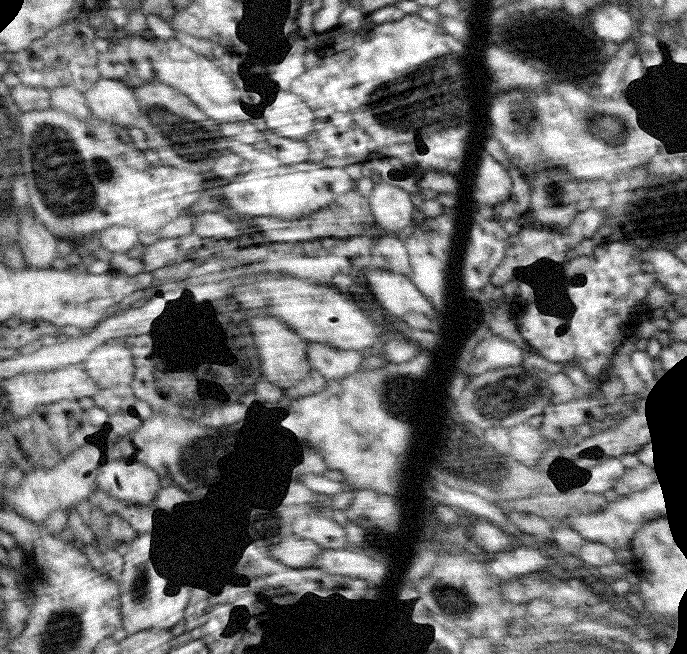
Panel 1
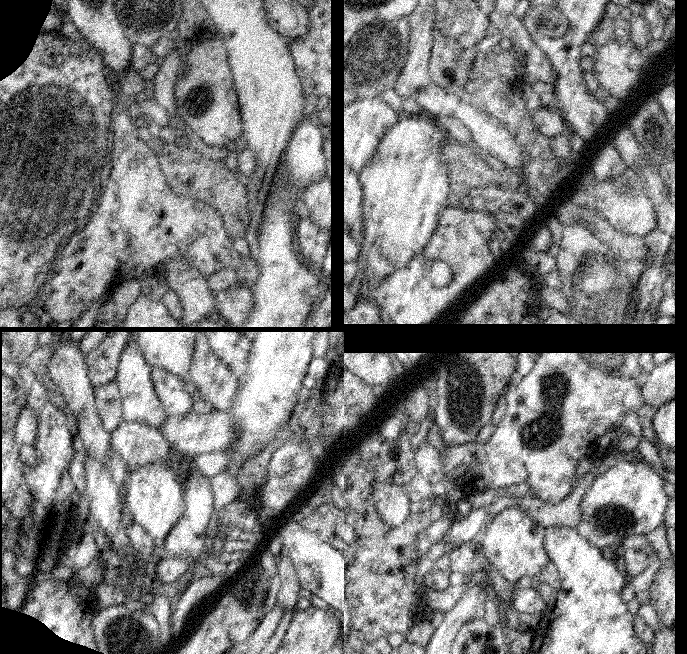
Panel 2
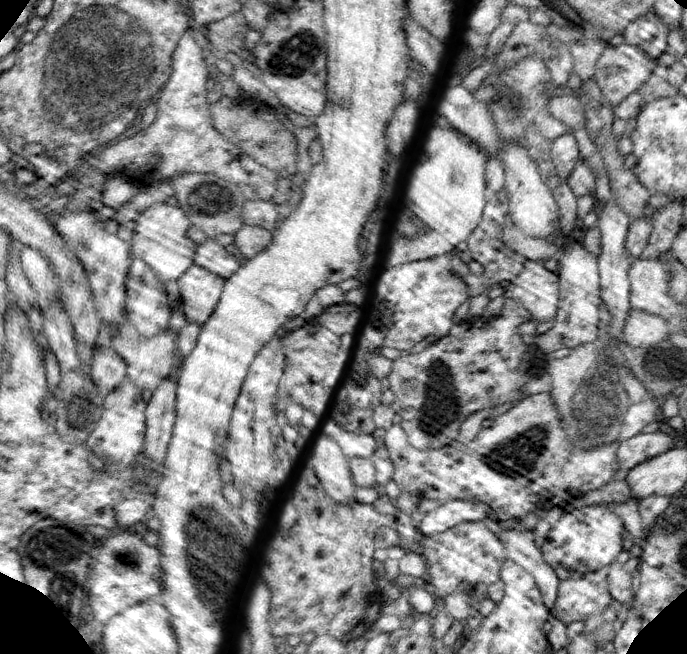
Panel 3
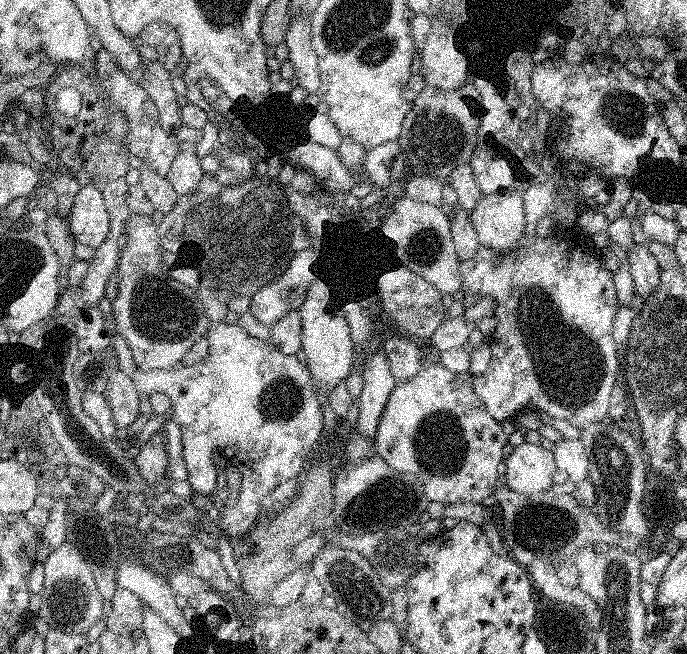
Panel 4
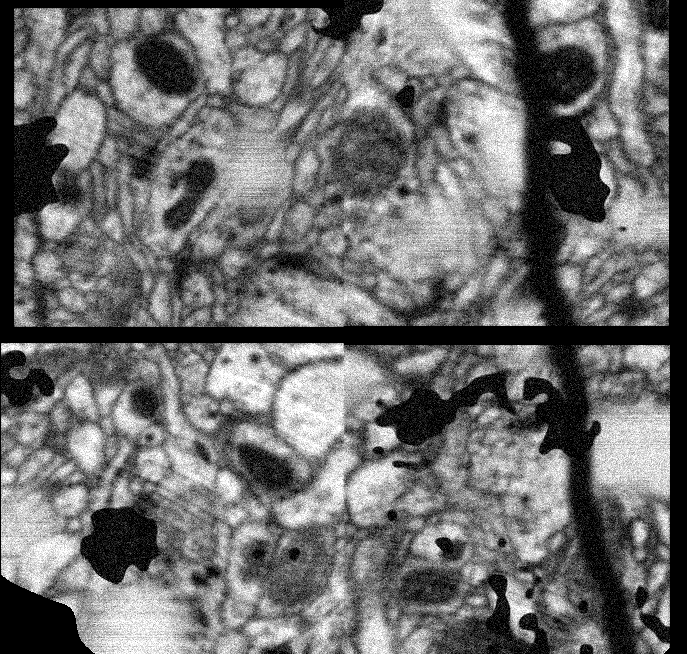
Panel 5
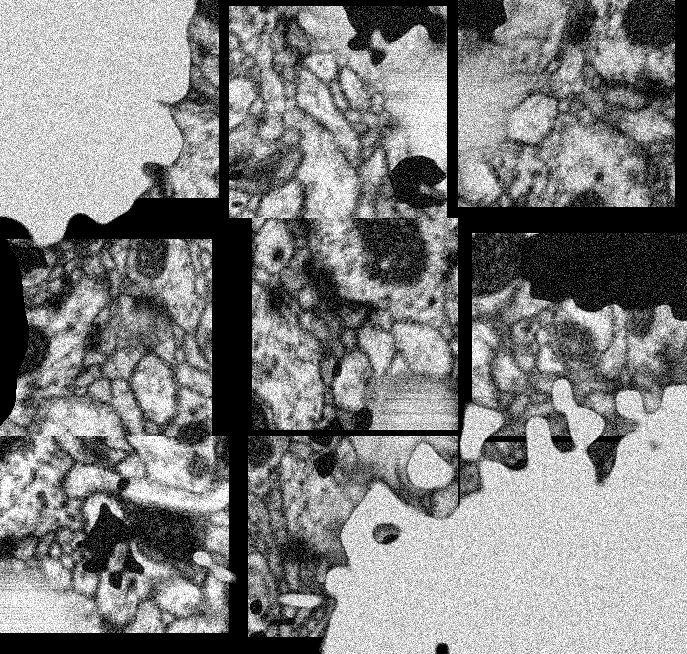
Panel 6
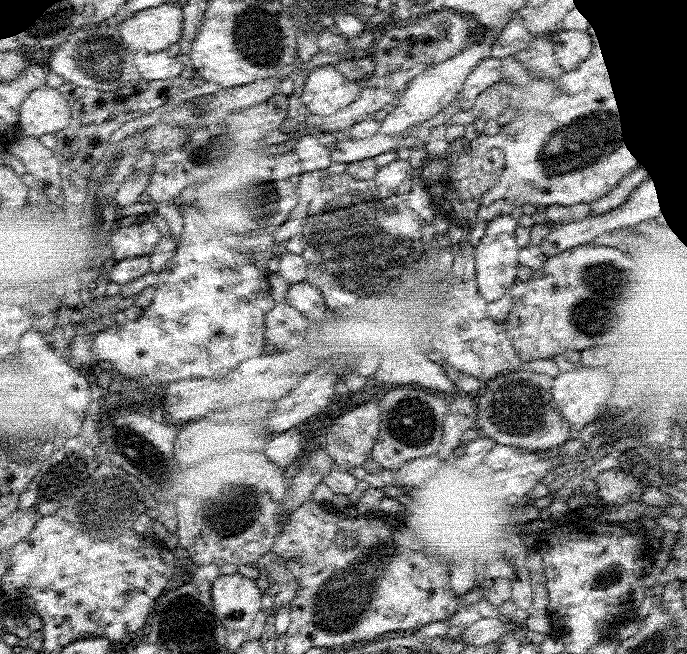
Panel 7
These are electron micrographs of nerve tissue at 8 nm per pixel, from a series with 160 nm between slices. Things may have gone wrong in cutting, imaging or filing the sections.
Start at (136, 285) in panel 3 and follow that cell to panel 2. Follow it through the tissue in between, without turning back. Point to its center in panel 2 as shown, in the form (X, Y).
(174, 399)

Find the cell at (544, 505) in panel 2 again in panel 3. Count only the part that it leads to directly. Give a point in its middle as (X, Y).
(520, 546)

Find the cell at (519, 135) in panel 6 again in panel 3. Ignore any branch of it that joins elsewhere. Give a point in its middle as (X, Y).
(160, 239)

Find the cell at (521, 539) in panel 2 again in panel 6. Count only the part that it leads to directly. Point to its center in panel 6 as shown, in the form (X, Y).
(154, 384)

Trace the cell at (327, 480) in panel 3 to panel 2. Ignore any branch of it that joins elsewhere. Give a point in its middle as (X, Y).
(392, 502)

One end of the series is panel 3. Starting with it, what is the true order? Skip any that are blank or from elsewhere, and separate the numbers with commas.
3, 2, 5, 7, 4, 1, 6

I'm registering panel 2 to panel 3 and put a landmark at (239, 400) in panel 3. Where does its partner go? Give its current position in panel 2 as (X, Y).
(285, 461)

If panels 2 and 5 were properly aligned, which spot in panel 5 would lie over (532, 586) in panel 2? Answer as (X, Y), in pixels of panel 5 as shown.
(259, 34)

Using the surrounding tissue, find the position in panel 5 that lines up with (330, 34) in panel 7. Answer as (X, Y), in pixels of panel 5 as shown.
(229, 33)

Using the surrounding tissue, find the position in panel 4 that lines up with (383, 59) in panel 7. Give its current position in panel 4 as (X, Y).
(75, 152)

